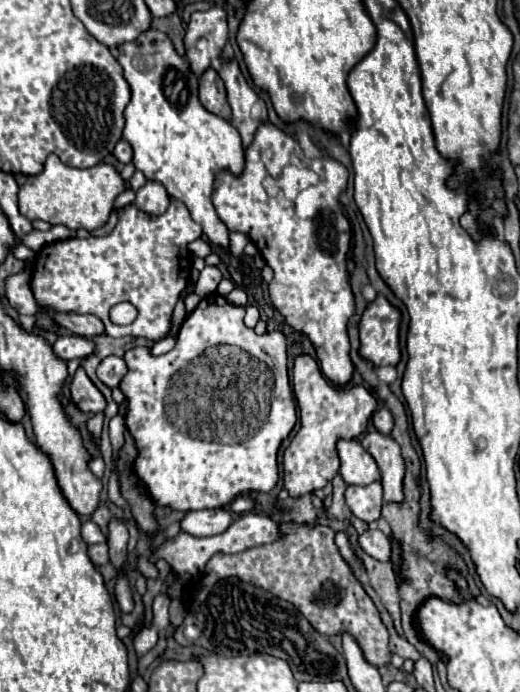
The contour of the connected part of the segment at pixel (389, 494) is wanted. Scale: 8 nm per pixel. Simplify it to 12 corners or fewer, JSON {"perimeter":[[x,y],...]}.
{"perimeter":[[371,429],[361,445],[381,469],[385,501],[401,501],[399,443]]}

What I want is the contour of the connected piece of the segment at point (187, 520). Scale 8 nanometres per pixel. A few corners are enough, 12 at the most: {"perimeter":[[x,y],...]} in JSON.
{"perimeter":[[229,509],[189,511],[181,531],[193,537],[223,533],[233,521]]}

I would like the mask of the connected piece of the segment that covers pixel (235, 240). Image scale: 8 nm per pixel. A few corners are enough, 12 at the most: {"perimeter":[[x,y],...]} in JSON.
{"perimeter":[[245,233],[231,235],[231,253],[241,255],[251,239]]}

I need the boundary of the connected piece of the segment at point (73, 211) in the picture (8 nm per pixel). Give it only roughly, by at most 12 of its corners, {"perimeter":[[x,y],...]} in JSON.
{"perimeter":[[111,165],[45,169],[19,187],[31,221],[93,231],[123,179]]}

